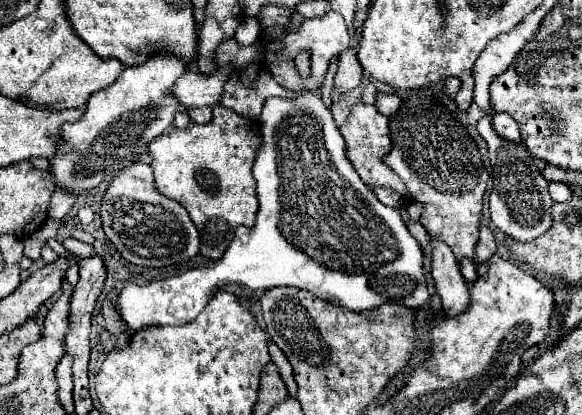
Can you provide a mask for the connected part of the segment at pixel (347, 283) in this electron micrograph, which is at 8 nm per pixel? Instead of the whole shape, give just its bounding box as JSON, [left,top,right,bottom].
[115,90,431,332]

